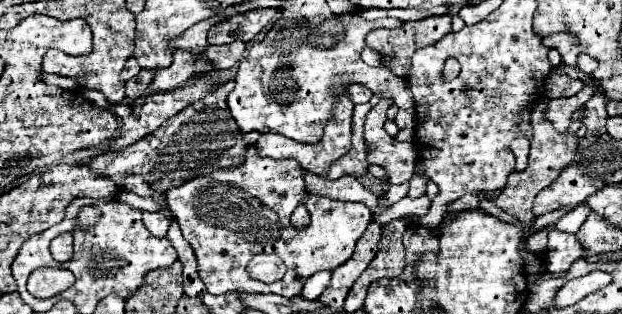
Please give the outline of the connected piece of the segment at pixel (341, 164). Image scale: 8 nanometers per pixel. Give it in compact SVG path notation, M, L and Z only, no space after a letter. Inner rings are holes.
M369 103L357 104L353 109L353 147L333 161L329 169L321 175L323 179L339 179L343 175L353 175L353 177L363 177L367 173L369 163L366 159L367 147L364 140L364 123L366 114L371 110Z

